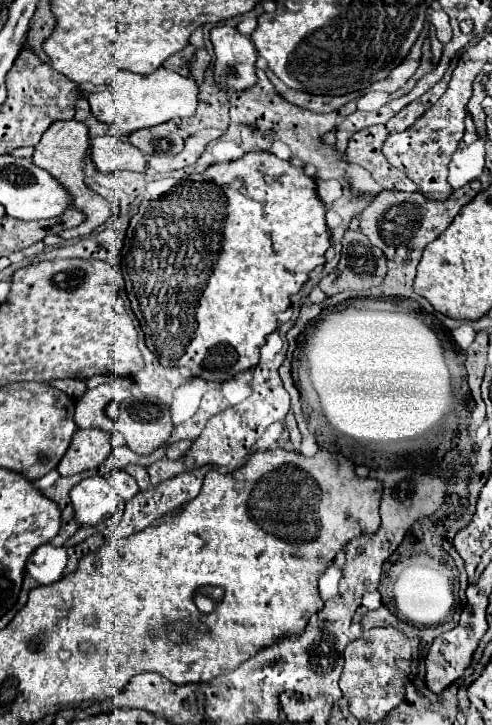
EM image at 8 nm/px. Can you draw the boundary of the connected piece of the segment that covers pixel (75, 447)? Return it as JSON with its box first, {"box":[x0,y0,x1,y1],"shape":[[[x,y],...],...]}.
{"box":[58,430,110,476],"shape":[[[76,430],[72,442],[58,464],[60,476],[72,476],[102,464],[110,454],[110,434],[104,430]]]}

